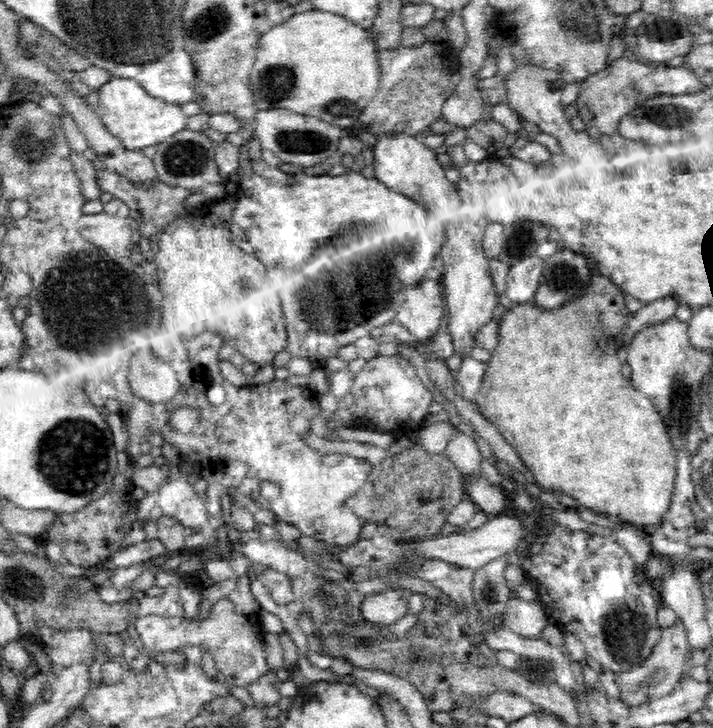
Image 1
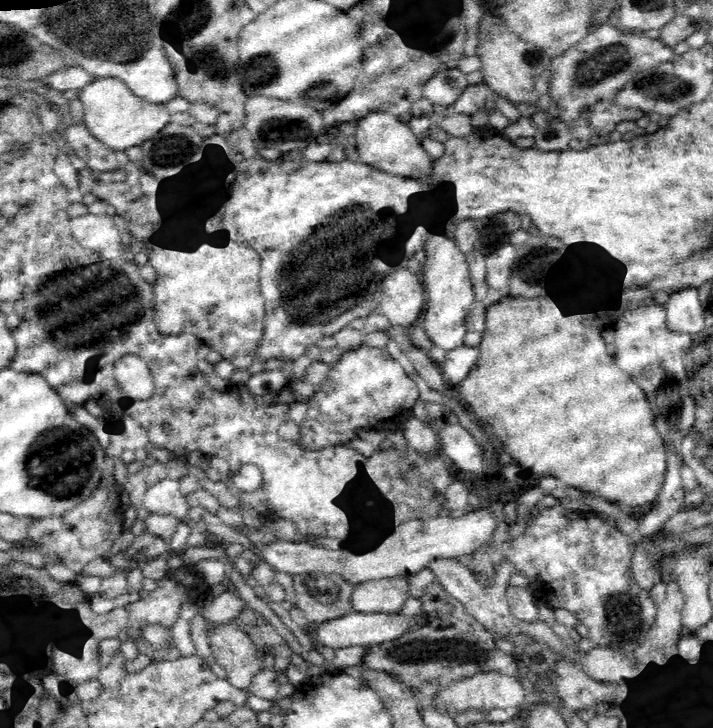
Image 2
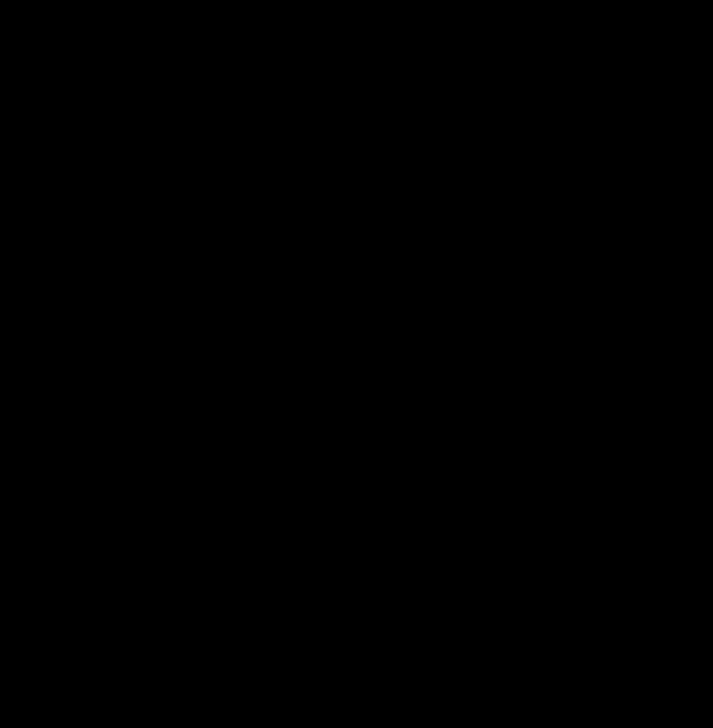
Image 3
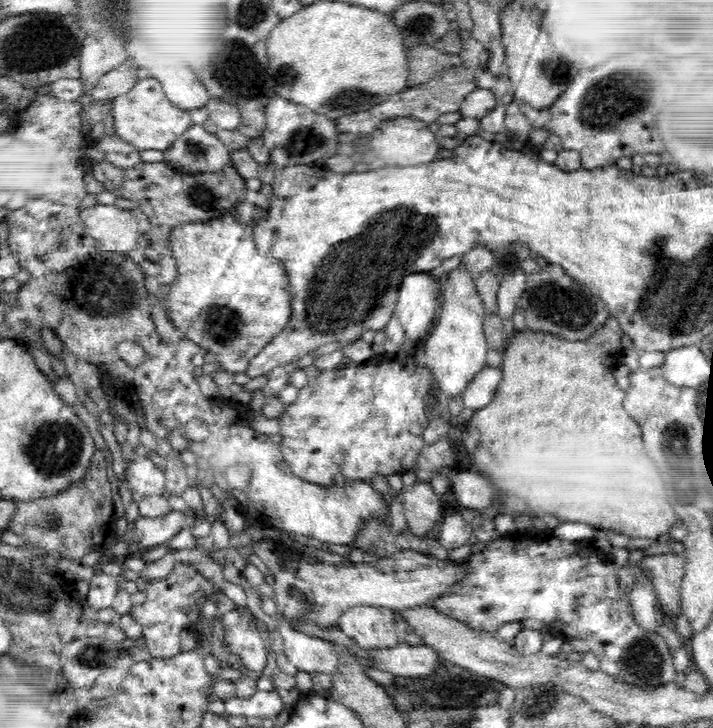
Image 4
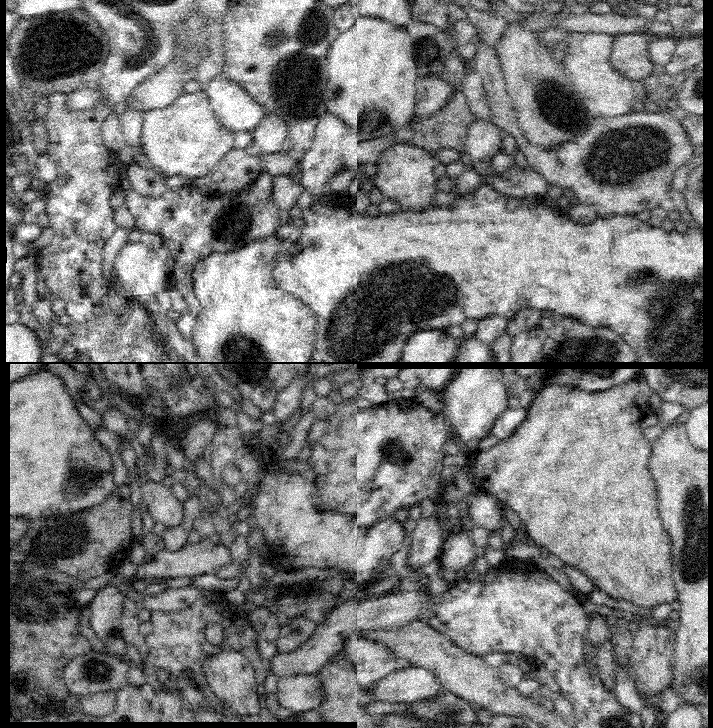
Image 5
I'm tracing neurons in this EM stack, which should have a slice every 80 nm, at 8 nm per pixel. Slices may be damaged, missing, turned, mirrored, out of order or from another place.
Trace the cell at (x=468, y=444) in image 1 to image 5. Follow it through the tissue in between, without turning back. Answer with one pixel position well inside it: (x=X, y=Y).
(x=484, y=510)

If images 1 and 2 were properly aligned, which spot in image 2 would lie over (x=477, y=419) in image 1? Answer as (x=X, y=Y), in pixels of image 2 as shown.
(x=461, y=403)

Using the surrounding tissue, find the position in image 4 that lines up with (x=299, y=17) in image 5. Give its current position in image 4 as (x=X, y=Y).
(x=235, y=3)

